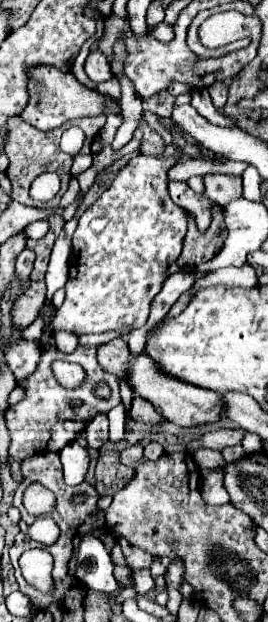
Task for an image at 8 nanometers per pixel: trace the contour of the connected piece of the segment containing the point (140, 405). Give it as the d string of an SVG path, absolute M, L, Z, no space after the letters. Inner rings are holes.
M139 395L133 397L133 407L131 407L129 415L131 415L135 421L139 421L139 423L151 423L151 425L157 425L157 423L163 421L161 413L159 413L149 401L145 401L145 399L139 397Z

